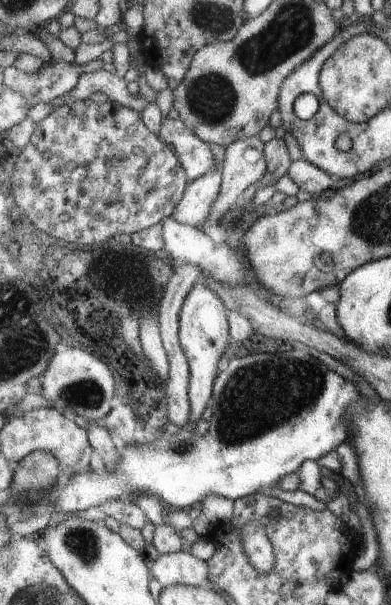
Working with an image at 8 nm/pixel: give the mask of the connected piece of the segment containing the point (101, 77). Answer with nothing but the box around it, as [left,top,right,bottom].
[61,71,151,113]

